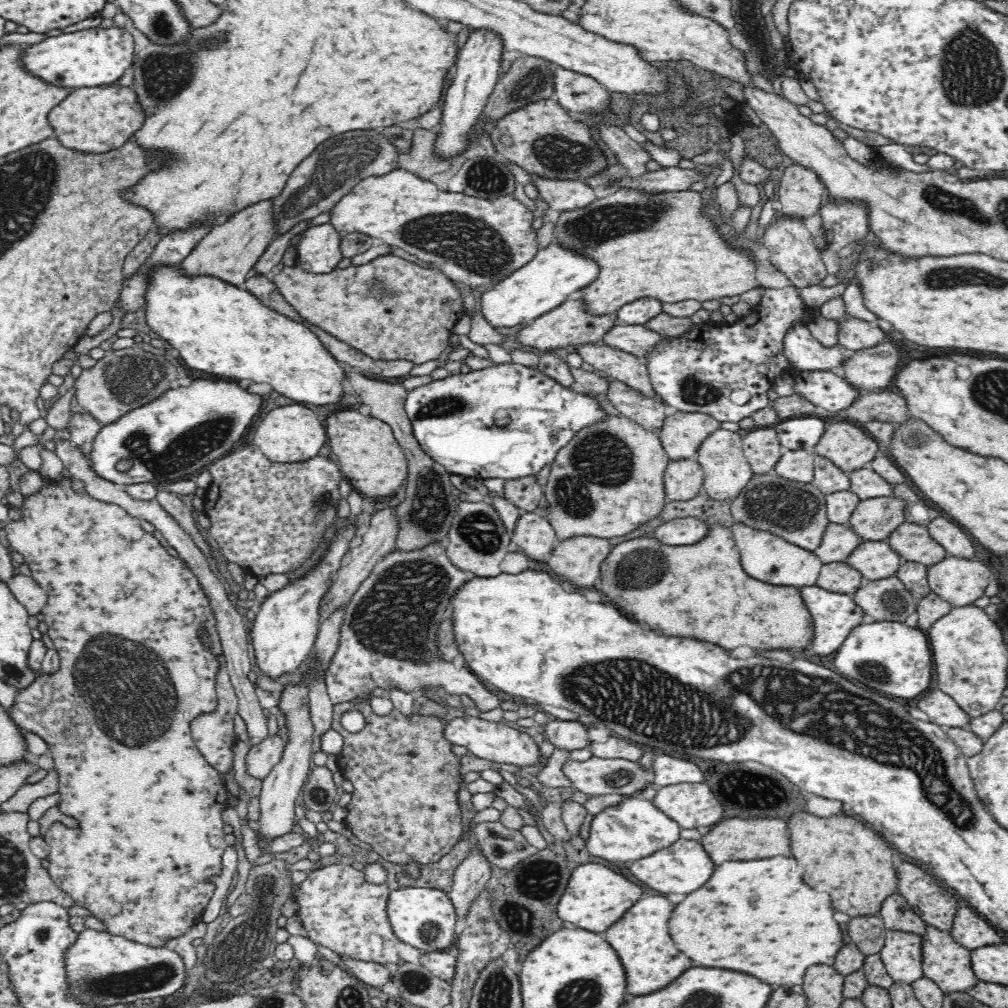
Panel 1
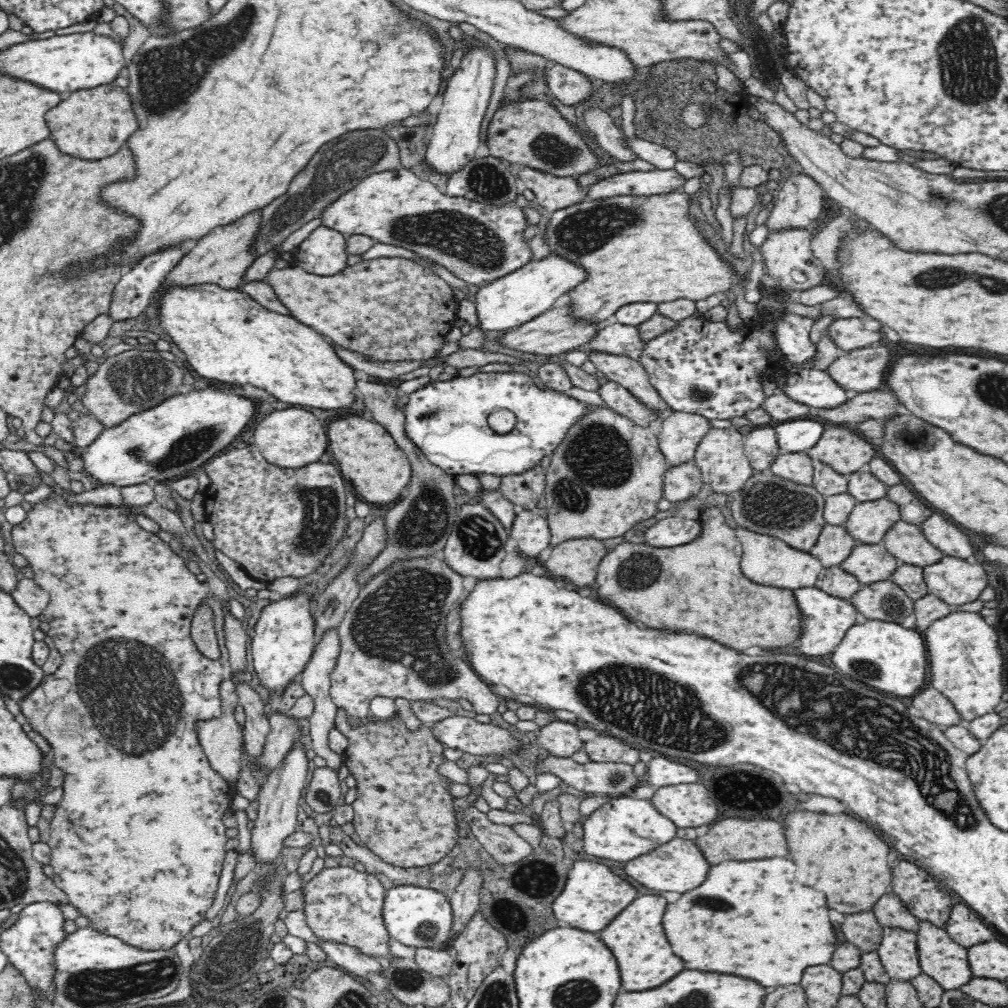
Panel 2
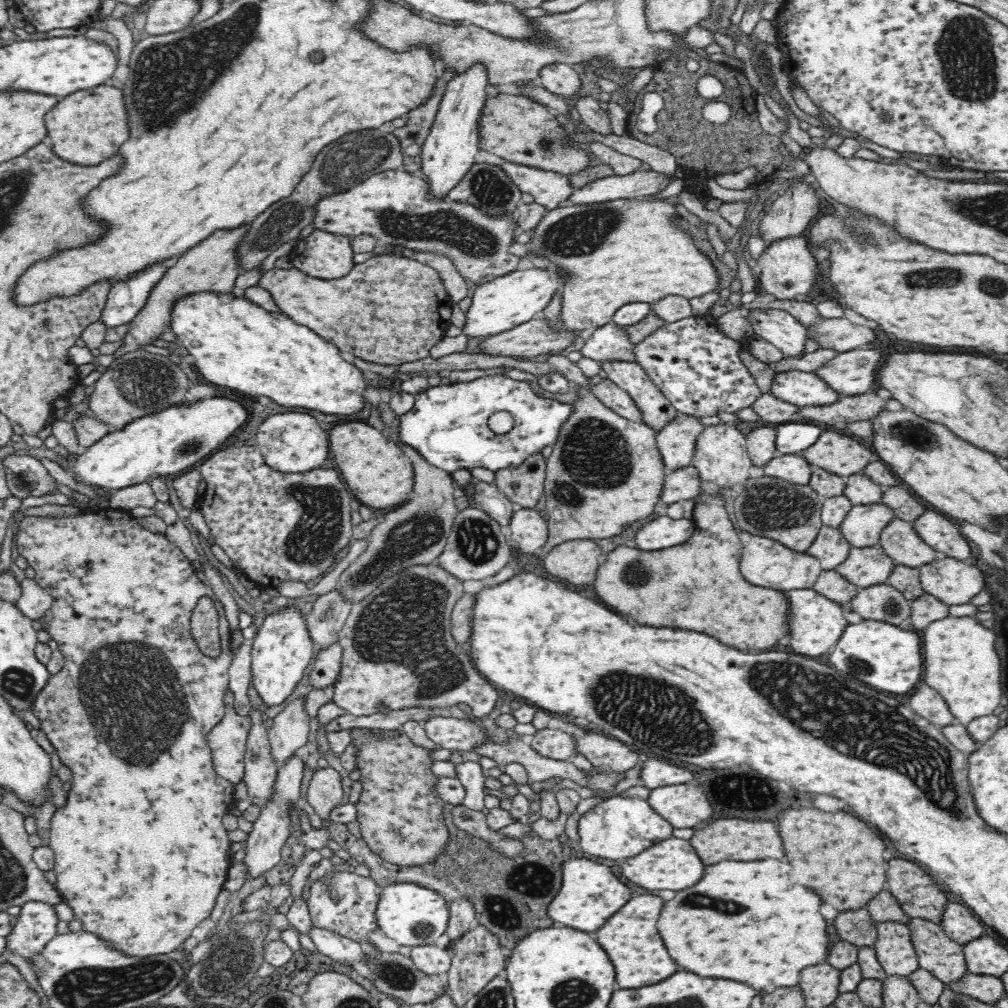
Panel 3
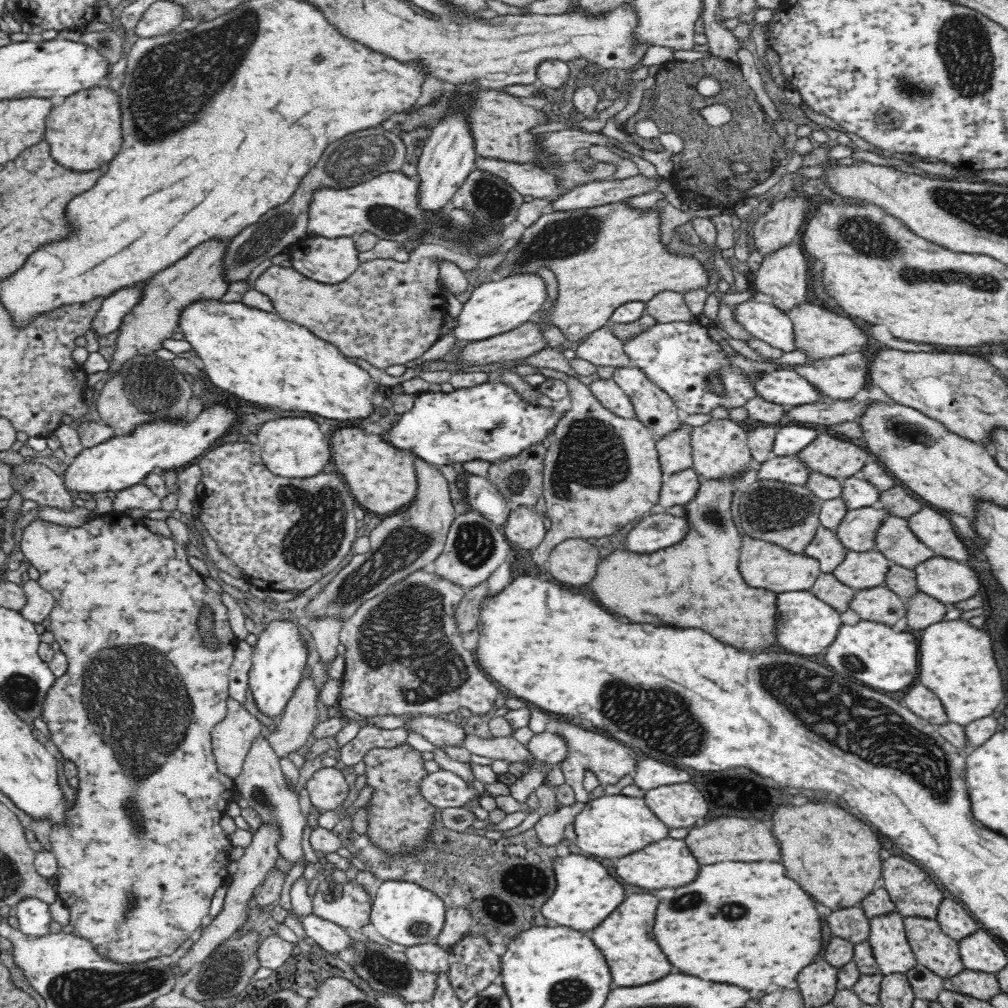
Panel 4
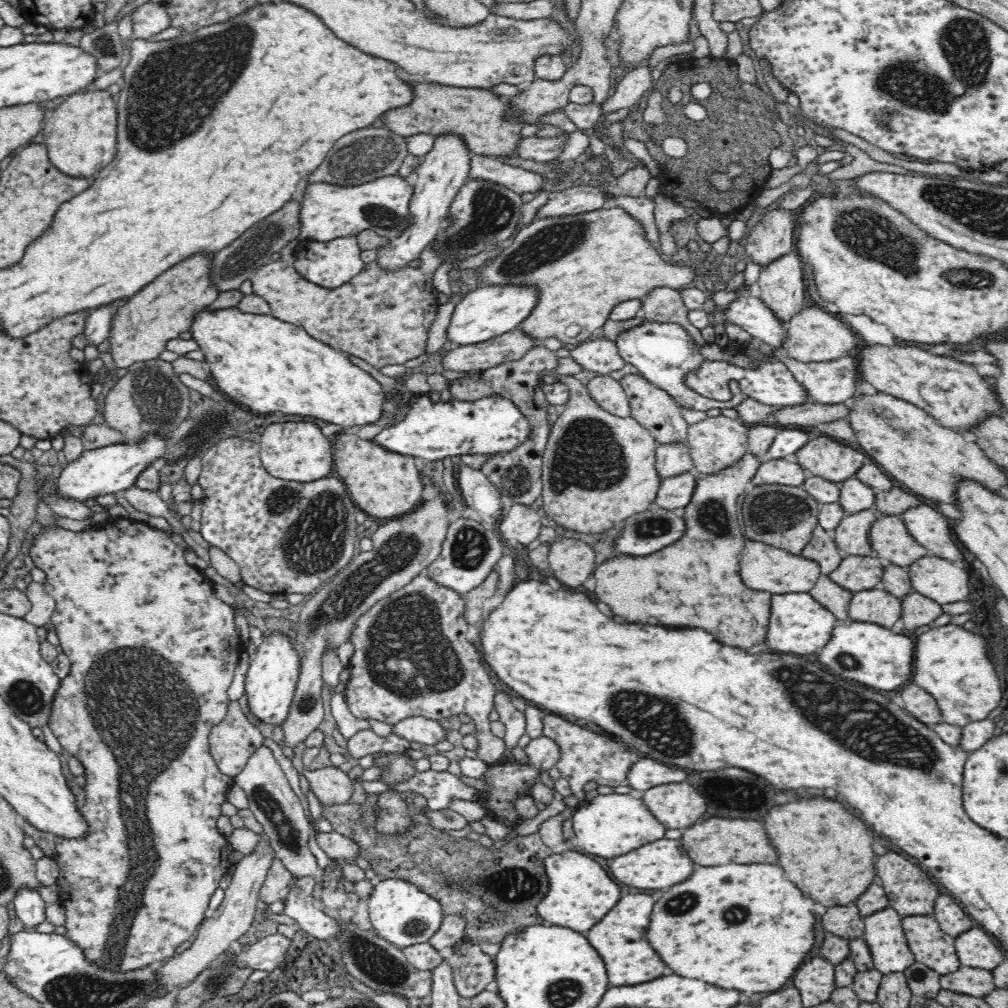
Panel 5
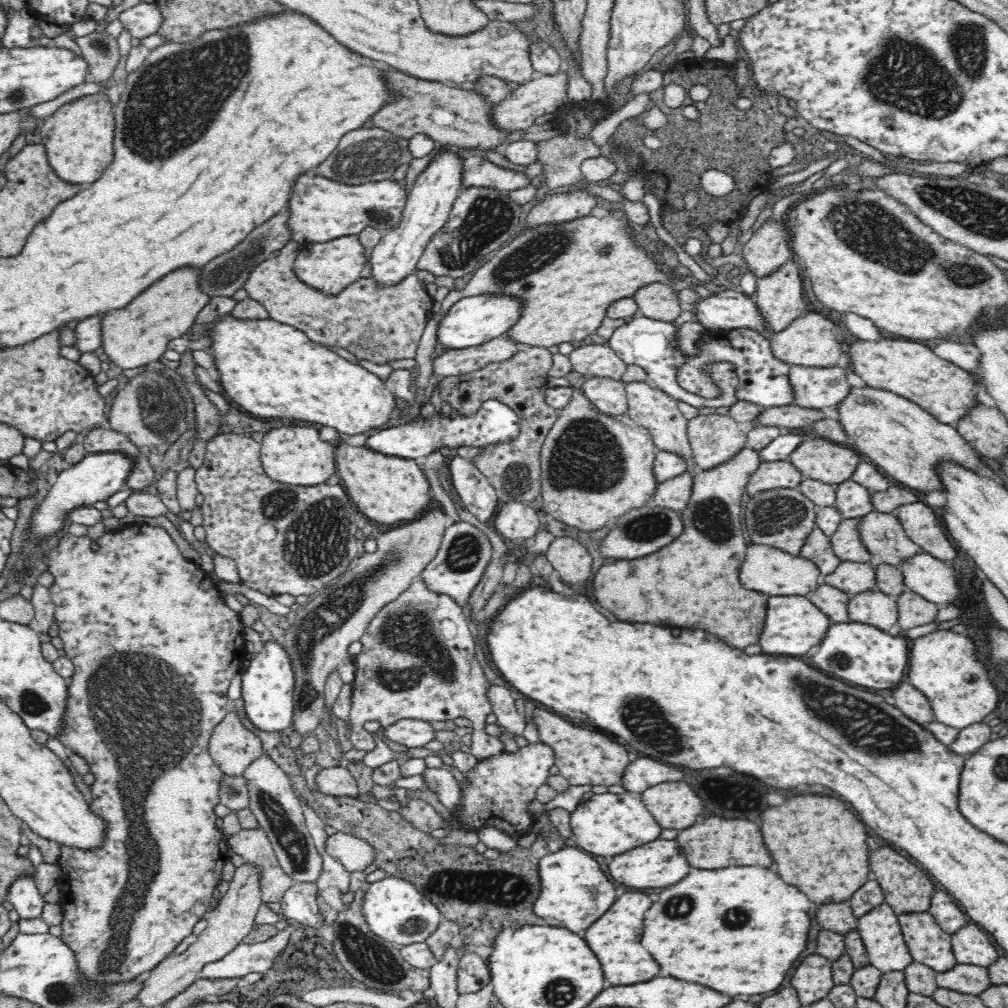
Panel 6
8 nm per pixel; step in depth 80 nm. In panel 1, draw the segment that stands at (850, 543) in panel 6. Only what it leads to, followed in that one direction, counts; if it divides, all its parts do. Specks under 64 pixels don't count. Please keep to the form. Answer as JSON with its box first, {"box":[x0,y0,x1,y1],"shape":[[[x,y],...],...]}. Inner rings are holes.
{"box":[848,496,905,541],"shape":[[[895,496],[861,500],[852,513],[848,525],[866,540],[886,541],[898,525],[904,524],[905,501]]]}

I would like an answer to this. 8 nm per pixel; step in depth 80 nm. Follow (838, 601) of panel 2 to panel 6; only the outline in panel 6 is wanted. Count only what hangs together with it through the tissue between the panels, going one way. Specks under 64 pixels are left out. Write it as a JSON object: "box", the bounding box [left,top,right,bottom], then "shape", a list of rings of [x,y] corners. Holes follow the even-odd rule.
{"box":[760,595,832,656],"shape":[[[806,595],[770,596],[766,624],[760,636],[760,646],[766,654],[790,654],[790,656],[807,656],[818,644],[822,644],[832,626],[831,618],[818,609]]]}

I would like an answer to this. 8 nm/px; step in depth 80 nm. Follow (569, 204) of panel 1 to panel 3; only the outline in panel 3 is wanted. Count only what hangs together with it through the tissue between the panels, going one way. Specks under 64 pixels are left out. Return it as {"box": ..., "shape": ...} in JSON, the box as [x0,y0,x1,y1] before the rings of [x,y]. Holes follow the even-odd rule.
{"box":[484,154,576,210],"shape":[[[492,154],[484,160],[502,167],[502,170],[506,171],[506,174],[519,186],[522,192],[532,194],[535,202],[548,210],[560,207],[576,190],[571,185],[570,177],[562,176],[553,171],[505,162]]]}

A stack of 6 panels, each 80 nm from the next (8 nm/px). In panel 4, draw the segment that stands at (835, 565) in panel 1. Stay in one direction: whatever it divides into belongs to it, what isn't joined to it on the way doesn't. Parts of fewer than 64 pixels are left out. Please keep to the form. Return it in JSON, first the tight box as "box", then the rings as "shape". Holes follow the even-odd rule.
{"box":[811,573,857,613],"shape":[[[821,573],[811,592],[841,613],[848,610],[857,590],[843,584],[833,573]]]}

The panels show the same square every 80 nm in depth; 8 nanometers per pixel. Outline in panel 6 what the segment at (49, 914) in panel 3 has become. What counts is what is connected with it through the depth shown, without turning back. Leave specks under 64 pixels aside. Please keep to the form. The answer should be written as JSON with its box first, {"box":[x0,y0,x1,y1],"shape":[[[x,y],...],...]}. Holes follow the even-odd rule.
{"box":[7,877,45,920],"shape":[[[22,877],[14,882],[9,888],[7,900],[14,906],[20,919],[32,920],[41,918],[45,900],[37,889],[34,878]]]}

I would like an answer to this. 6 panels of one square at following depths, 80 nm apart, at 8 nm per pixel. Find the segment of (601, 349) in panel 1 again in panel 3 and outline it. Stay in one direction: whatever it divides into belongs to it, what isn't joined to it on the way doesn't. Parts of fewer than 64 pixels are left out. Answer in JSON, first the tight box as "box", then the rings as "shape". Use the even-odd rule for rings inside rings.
{"box":[599,360,677,431],"shape":[[[602,360],[599,364],[606,379],[615,382],[634,399],[648,426],[659,431],[676,416],[677,410],[672,403],[635,360]]]}

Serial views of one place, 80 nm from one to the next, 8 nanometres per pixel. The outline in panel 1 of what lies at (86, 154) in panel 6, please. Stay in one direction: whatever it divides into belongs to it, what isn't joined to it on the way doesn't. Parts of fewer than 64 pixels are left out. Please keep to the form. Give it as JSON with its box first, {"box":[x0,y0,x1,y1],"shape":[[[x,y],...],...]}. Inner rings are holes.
{"box":[49,84,146,153],"shape":[[[118,84],[76,90],[50,112],[49,118],[54,136],[66,148],[75,148],[84,153],[104,153],[120,148],[134,136],[144,120],[146,114],[142,112],[136,92]]]}

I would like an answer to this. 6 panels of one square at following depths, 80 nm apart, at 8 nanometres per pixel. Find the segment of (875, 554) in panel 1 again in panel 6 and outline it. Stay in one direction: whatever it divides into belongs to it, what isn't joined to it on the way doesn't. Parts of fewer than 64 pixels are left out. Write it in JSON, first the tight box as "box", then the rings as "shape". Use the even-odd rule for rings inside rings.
{"box":[823,561,876,596],"shape":[[[841,561],[830,575],[823,577],[828,585],[848,593],[850,596],[876,588],[876,563]]]}

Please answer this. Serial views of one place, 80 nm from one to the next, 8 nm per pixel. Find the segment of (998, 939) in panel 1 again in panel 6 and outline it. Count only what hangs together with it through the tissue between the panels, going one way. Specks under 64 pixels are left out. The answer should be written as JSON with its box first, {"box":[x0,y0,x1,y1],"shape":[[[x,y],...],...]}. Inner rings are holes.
{"box":[929,890,968,935],"shape":[[[936,890],[932,895],[929,912],[934,915],[939,927],[953,935],[968,922],[968,916],[948,893]]]}

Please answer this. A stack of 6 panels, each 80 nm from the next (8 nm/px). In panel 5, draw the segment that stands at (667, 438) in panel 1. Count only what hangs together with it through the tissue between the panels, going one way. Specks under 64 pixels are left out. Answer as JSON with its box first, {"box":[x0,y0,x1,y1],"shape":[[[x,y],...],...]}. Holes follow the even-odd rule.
{"box":[655,440,693,478],"shape":[[[676,440],[668,444],[657,444],[655,450],[655,467],[661,478],[670,478],[693,468],[689,443]]]}

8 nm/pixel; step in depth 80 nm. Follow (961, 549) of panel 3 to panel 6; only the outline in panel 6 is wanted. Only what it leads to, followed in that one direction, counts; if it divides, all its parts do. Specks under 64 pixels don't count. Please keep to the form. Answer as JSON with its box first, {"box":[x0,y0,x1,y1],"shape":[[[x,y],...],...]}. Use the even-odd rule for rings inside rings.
{"box":[894,501,956,563],"shape":[[[922,501],[899,506],[894,514],[900,519],[906,534],[924,552],[949,563],[956,558],[956,550],[946,536],[942,520],[938,520],[938,516]]]}

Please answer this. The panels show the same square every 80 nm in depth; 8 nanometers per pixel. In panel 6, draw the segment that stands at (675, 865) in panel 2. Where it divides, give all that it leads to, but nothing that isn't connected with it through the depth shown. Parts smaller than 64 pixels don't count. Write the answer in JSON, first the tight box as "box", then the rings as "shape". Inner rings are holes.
{"box":[608,838,690,888],"shape":[[[657,838],[646,846],[633,848],[629,852],[612,857],[608,862],[608,872],[612,878],[620,878],[626,886],[632,888],[664,888],[680,882],[690,872],[690,864],[686,856],[682,856],[676,840]]]}

